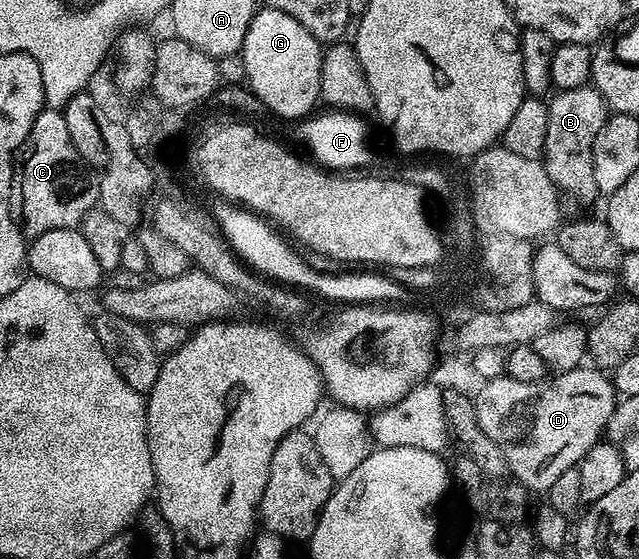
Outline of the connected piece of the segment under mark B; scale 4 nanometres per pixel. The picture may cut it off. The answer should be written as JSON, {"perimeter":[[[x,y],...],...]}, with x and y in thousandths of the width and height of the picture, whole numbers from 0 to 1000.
{"perimeter":[[[920,152],[873,161],[858,177],[858,184],[856,258],[850,277],[856,315],[862,315],[862,322],[886,356],[936,352],[928,259],[931,243],[944,229],[950,209],[947,177],[926,152]]]}

